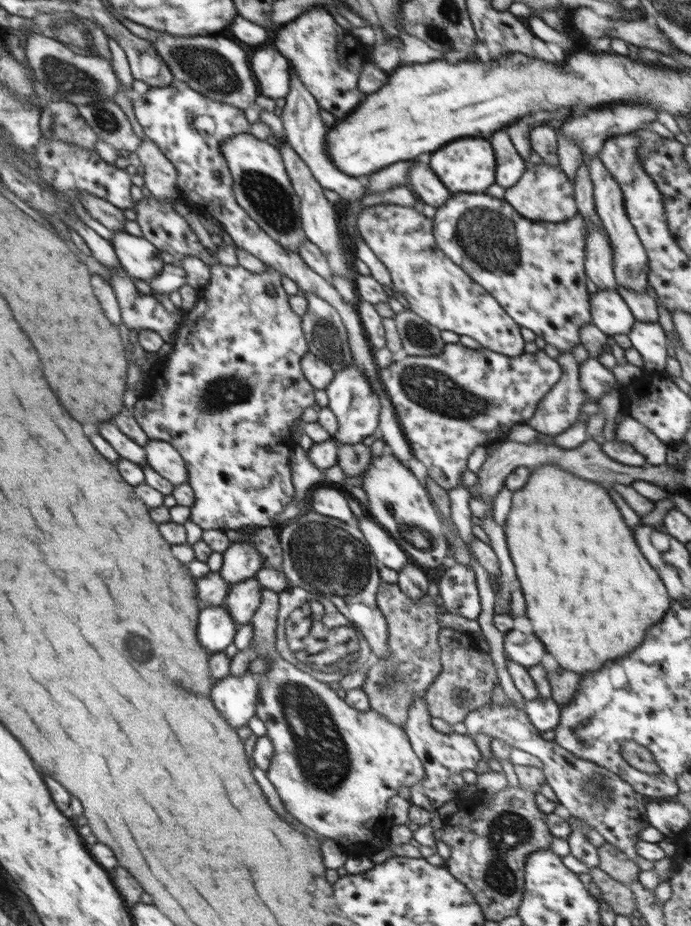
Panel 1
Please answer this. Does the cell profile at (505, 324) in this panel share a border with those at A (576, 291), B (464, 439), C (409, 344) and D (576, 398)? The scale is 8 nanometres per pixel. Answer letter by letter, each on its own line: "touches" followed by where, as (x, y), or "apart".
A: touches (471, 277)
B: touches (503, 354)
C: touches (424, 318)
D: apart

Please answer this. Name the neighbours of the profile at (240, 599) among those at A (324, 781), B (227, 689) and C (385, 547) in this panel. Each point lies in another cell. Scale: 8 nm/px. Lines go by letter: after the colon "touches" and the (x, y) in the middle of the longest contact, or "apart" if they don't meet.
A: touches (258, 606)
B: apart
C: apart

